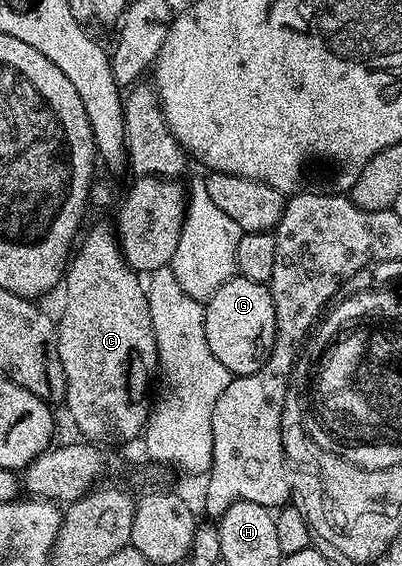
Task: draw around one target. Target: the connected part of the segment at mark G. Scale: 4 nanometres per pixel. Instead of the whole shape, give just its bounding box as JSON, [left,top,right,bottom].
[204,276,276,376]

